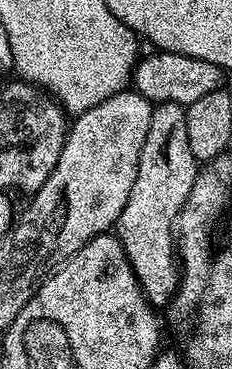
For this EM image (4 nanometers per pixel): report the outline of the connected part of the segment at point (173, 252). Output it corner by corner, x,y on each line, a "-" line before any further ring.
163,102
152,108
136,181
113,228
119,244
125,249
125,257
129,257
139,288
156,309
162,308
162,303
163,306
170,304
179,288
181,264
177,258
175,223
201,170
189,146
187,120
186,106
179,102

